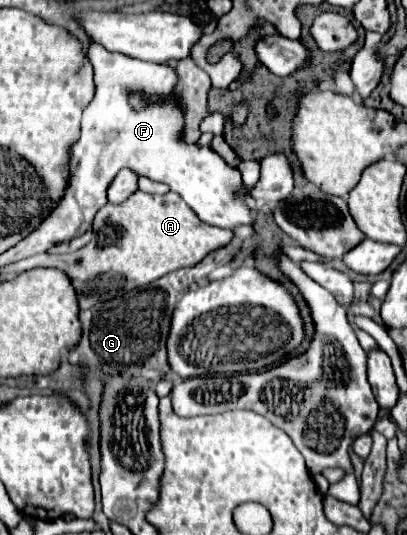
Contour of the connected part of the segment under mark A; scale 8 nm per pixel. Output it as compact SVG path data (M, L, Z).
M139 178L139 190L143 190L143 192L135 192L123 204L107 202L97 212L97 216L93 220L93 230L95 230L93 240L85 248L81 248L73 254L49 254L51 258L45 262L45 266L63 268L67 272L67 276L71 278L71 282L79 294L81 310L91 308L95 304L103 304L117 296L123 296L125 292L129 292L133 288L147 286L153 280L159 280L161 276L173 272L173 270L191 268L191 266L199 264L209 252L229 244L233 238L233 230L203 224L195 216L195 212L191 212L191 208L187 208L187 204L183 204L181 196L167 194L169 188L165 184L159 184L159 182L153 182L147 178Z

